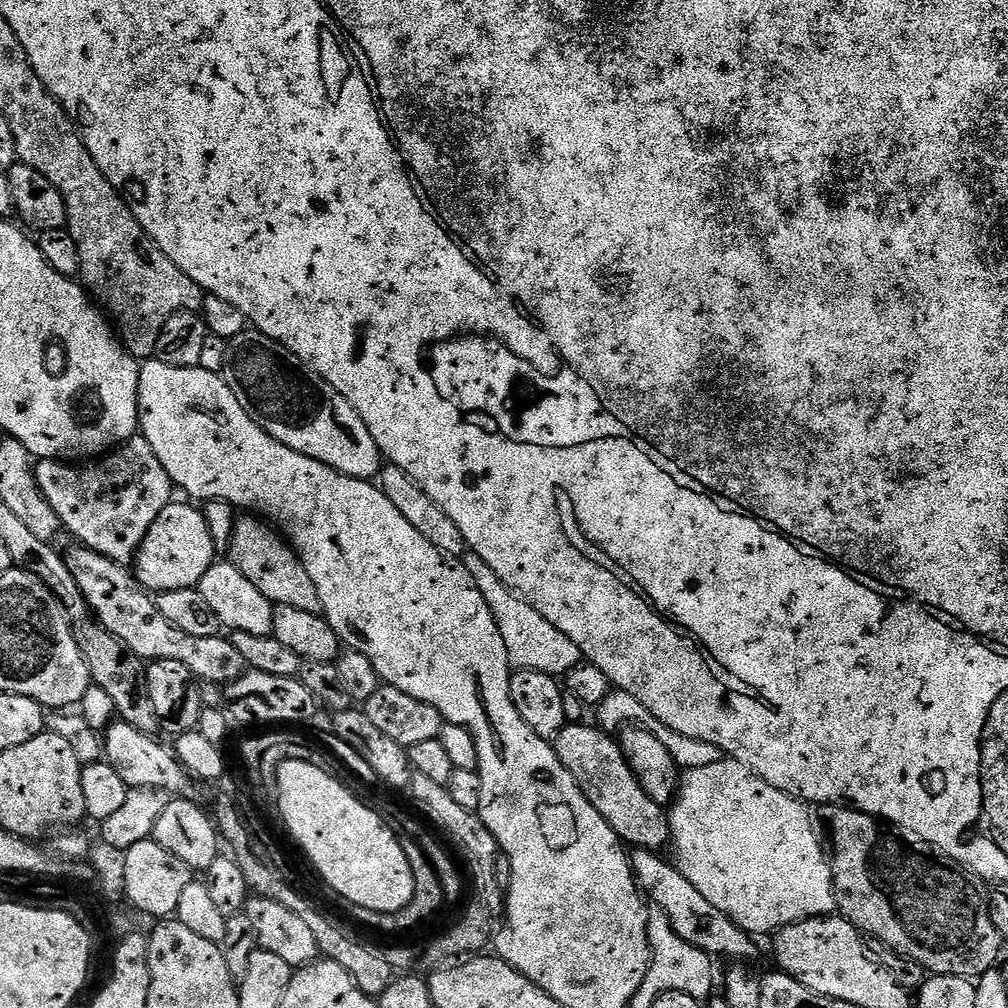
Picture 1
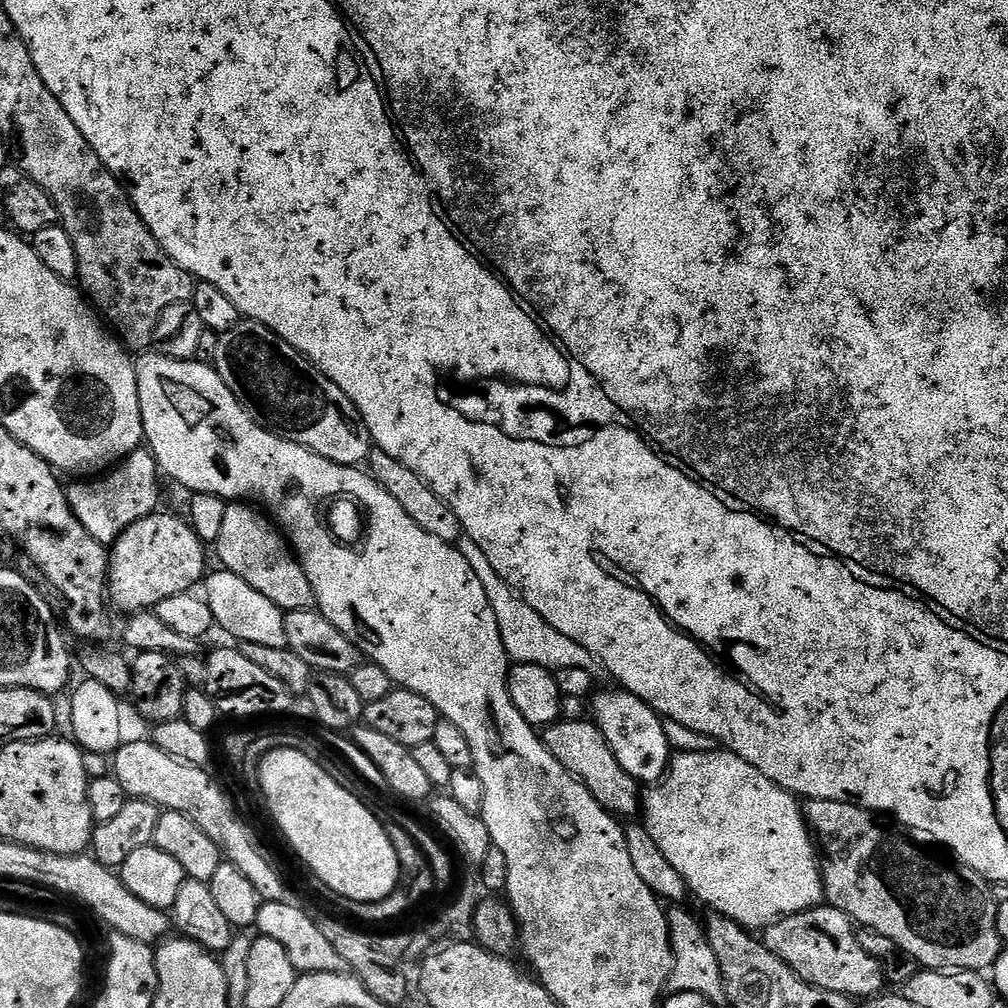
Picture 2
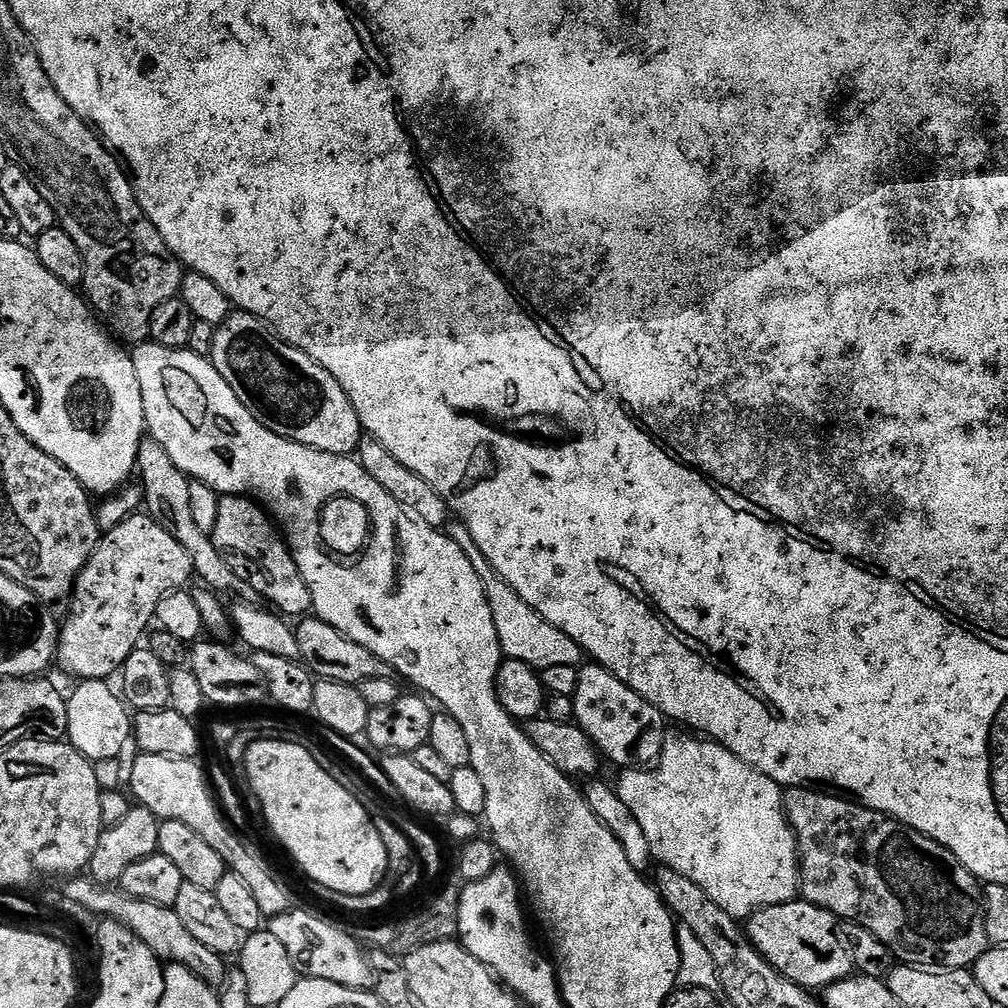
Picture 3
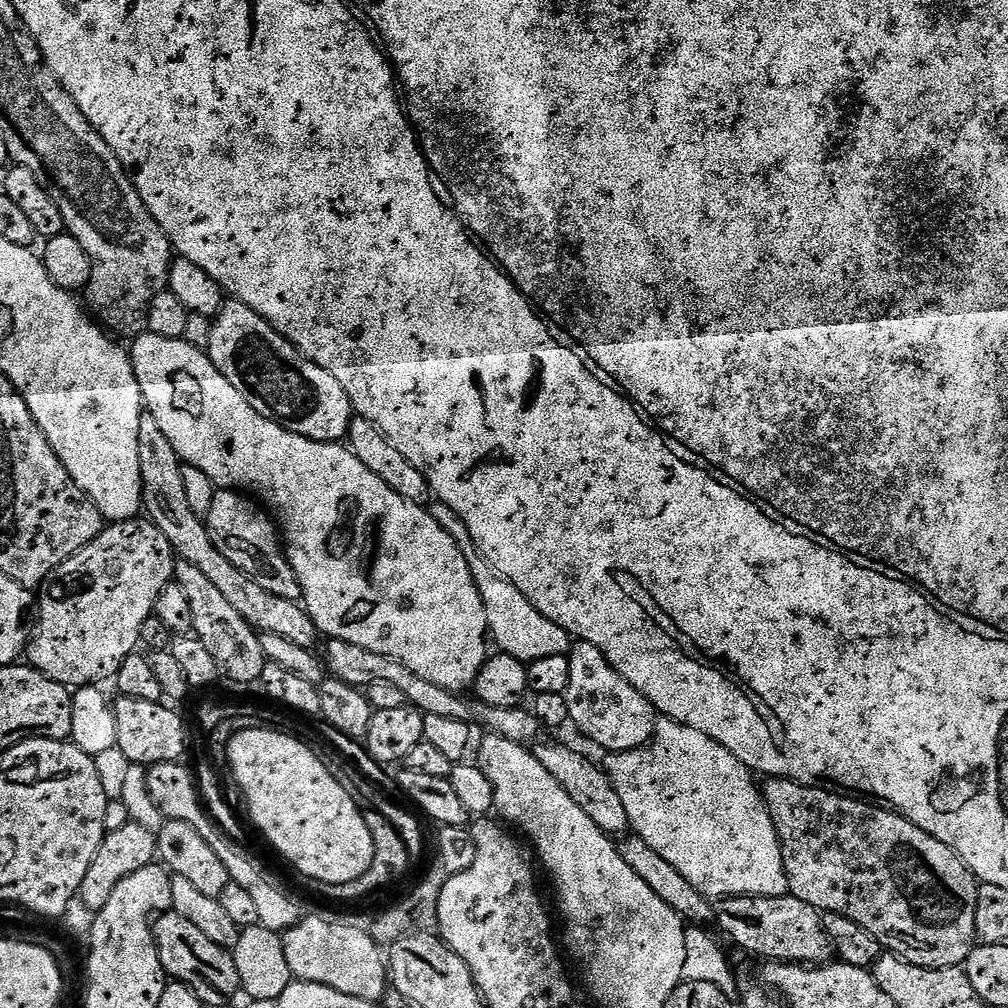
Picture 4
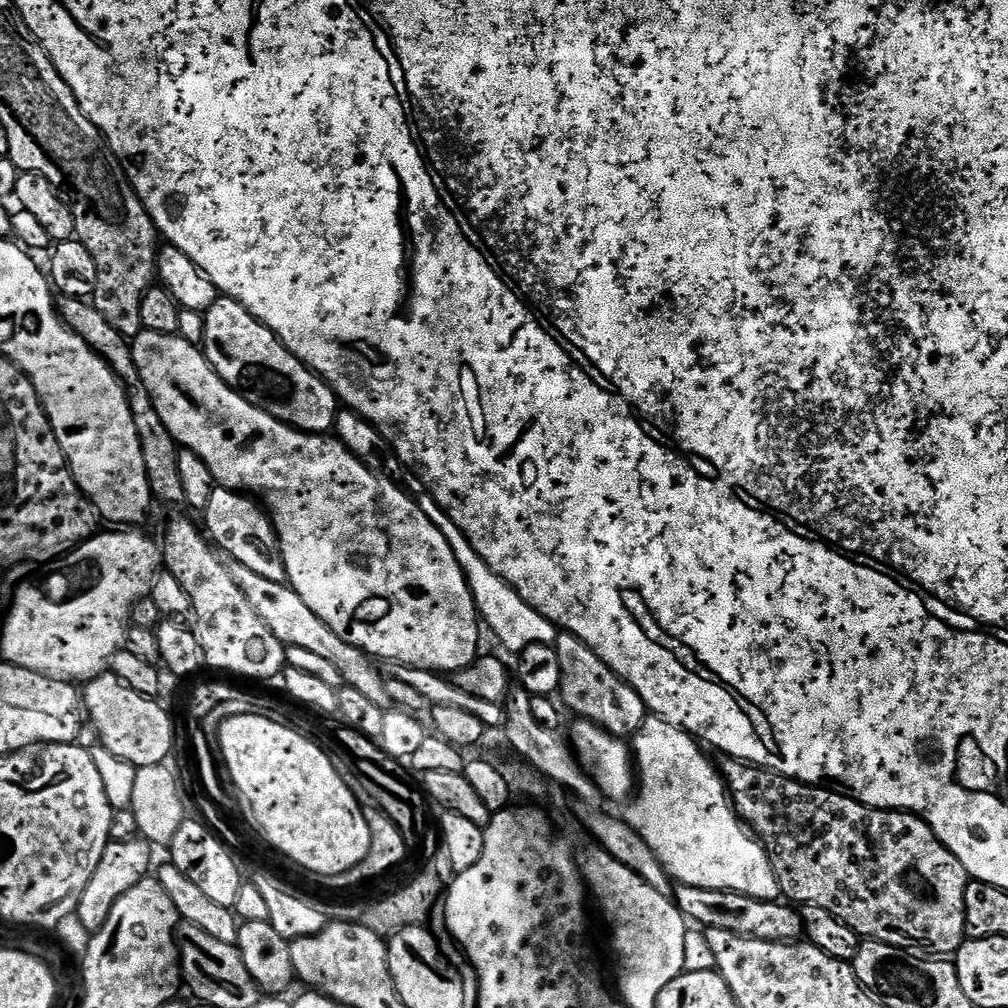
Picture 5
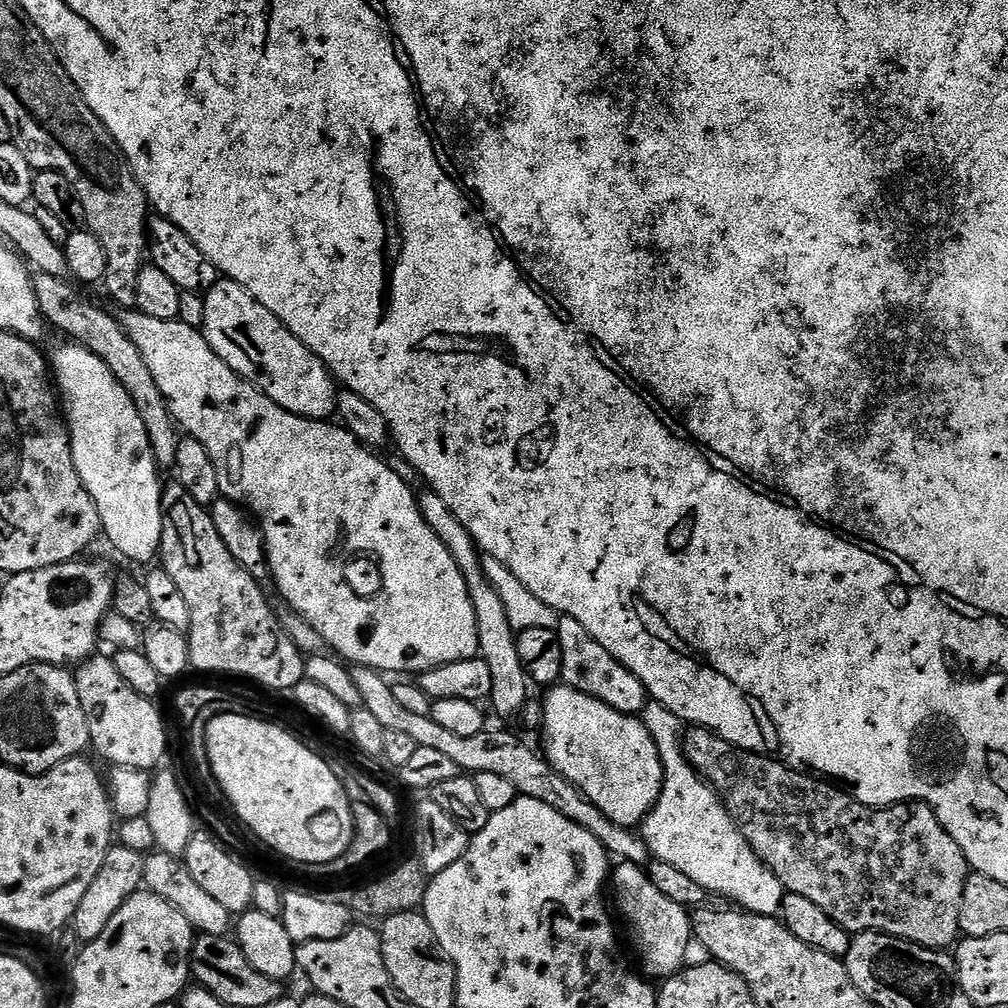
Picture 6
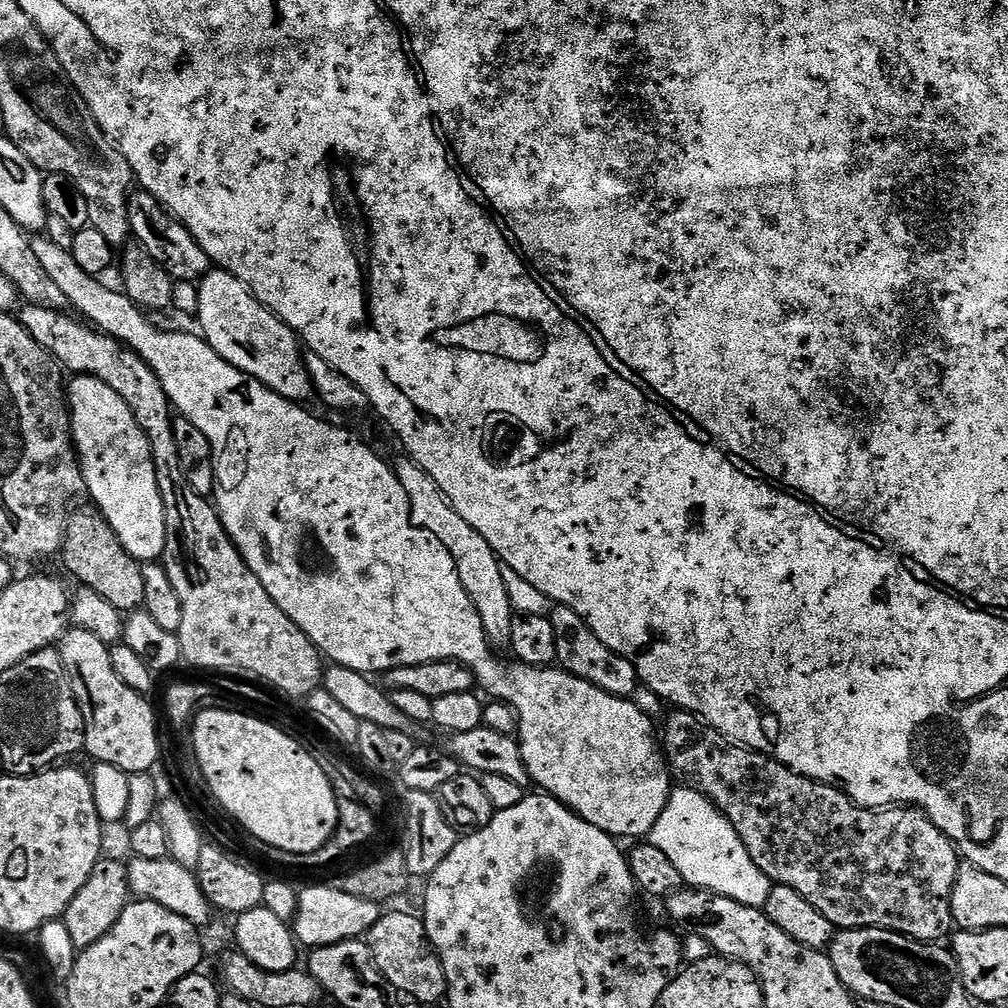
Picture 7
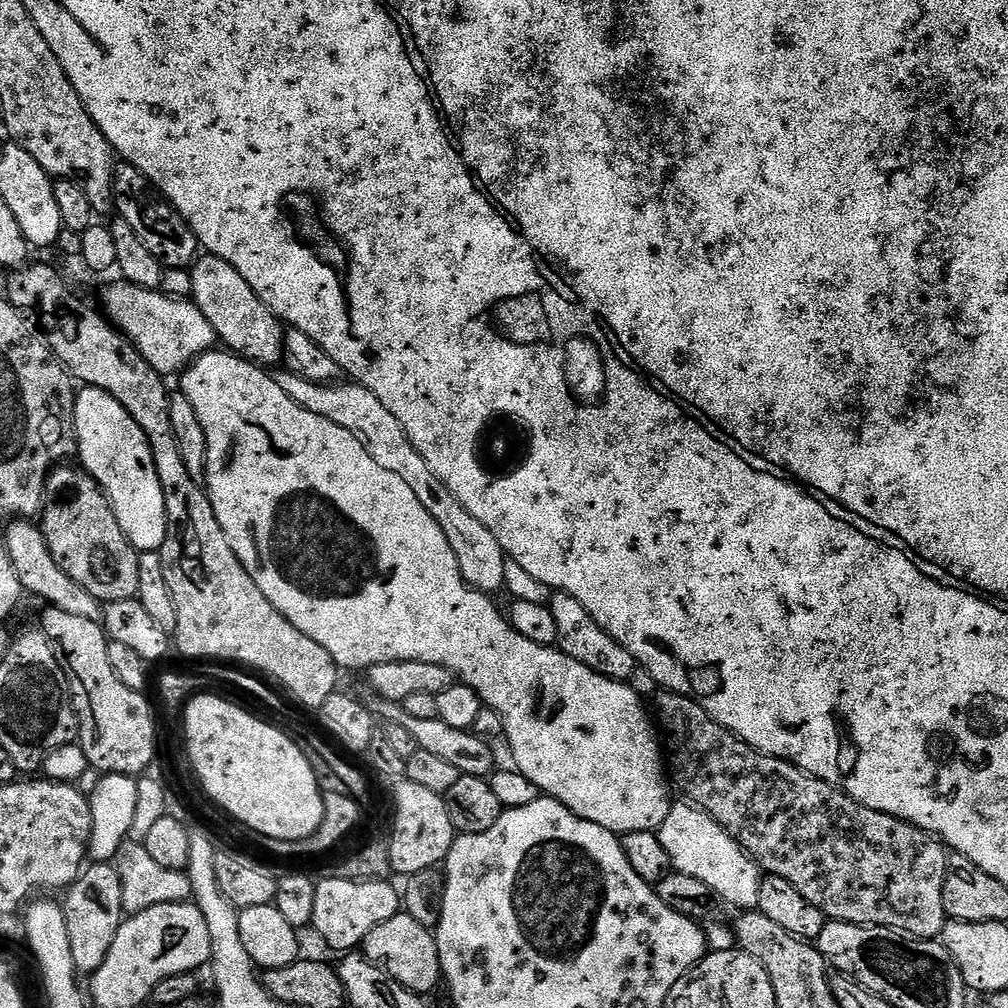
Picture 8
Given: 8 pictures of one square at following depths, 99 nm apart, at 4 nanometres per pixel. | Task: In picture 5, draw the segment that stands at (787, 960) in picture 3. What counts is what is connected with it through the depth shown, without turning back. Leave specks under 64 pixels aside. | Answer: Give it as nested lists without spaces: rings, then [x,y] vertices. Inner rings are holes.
[[[676,884],[674,903],[689,921],[704,924],[708,928],[730,930],[739,936],[749,936],[770,942],[796,942],[805,935],[804,918],[799,907],[780,900],[759,900],[746,894],[726,890],[706,890],[685,884]]]

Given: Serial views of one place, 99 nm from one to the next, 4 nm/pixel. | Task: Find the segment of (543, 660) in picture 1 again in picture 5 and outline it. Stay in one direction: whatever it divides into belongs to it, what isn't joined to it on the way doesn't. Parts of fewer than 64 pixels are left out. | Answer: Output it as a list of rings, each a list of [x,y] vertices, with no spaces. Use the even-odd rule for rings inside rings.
[[[431,498],[425,500],[426,502],[423,501],[422,504],[423,510],[430,518],[430,522],[434,522],[434,526],[438,526],[438,530],[442,530],[442,534],[450,542],[450,546],[462,566],[464,577],[468,579],[468,585],[476,603],[476,611],[481,621],[486,625],[487,631],[489,628],[496,635],[497,642],[506,651],[513,652],[513,654],[524,652],[526,646],[555,644],[558,635],[556,624],[550,622],[550,618],[546,618],[534,606],[527,604],[502,577],[486,564],[482,554],[478,554],[478,550],[474,550],[474,546],[458,526],[458,522],[441,504],[437,504]]]

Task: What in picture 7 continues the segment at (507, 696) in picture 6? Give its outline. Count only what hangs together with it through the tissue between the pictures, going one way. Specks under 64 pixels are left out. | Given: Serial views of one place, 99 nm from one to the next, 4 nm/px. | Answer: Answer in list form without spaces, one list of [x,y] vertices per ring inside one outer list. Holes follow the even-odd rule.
[[[407,458],[395,461],[396,477],[406,490],[406,498],[410,498],[410,510],[416,524],[420,528],[430,530],[446,550],[450,550],[450,558],[454,558],[454,566],[458,570],[458,578],[462,582],[462,590],[470,598],[474,610],[478,610],[478,618],[482,618],[482,630],[486,630],[486,638],[493,649],[507,649],[511,645],[510,626],[514,626],[514,613],[510,594],[506,594],[506,582],[502,582],[504,565],[494,554],[490,542],[452,508],[451,502],[442,494],[442,490],[415,462]]]

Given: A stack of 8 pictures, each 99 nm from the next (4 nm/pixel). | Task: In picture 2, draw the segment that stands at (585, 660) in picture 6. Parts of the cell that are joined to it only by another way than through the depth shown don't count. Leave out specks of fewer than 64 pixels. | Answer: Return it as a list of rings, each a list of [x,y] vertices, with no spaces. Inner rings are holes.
[[[623,690],[615,691],[595,693],[590,704],[591,719],[598,730],[602,730],[610,750],[614,750],[618,766],[622,766],[622,770],[626,770],[626,774],[630,774],[630,778],[641,785],[651,786],[663,780],[668,770],[670,747],[664,729],[665,721],[650,705],[634,694]]]

